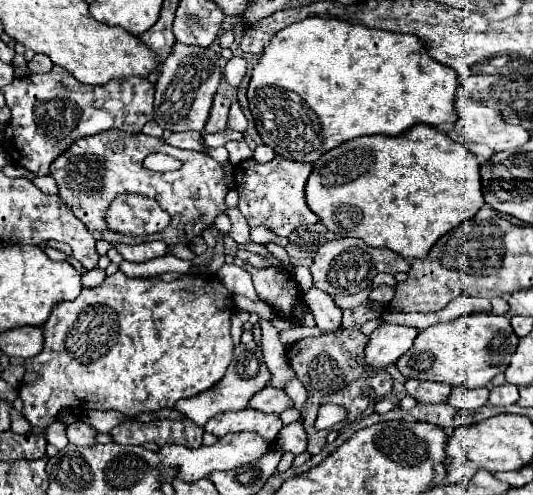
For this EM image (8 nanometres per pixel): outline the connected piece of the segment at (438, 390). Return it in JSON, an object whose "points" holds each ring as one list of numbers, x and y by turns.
{"points":[[409,379,405,387,407,387,407,393,415,397,419,403,445,403,451,393,451,385,435,383,435,381]]}

